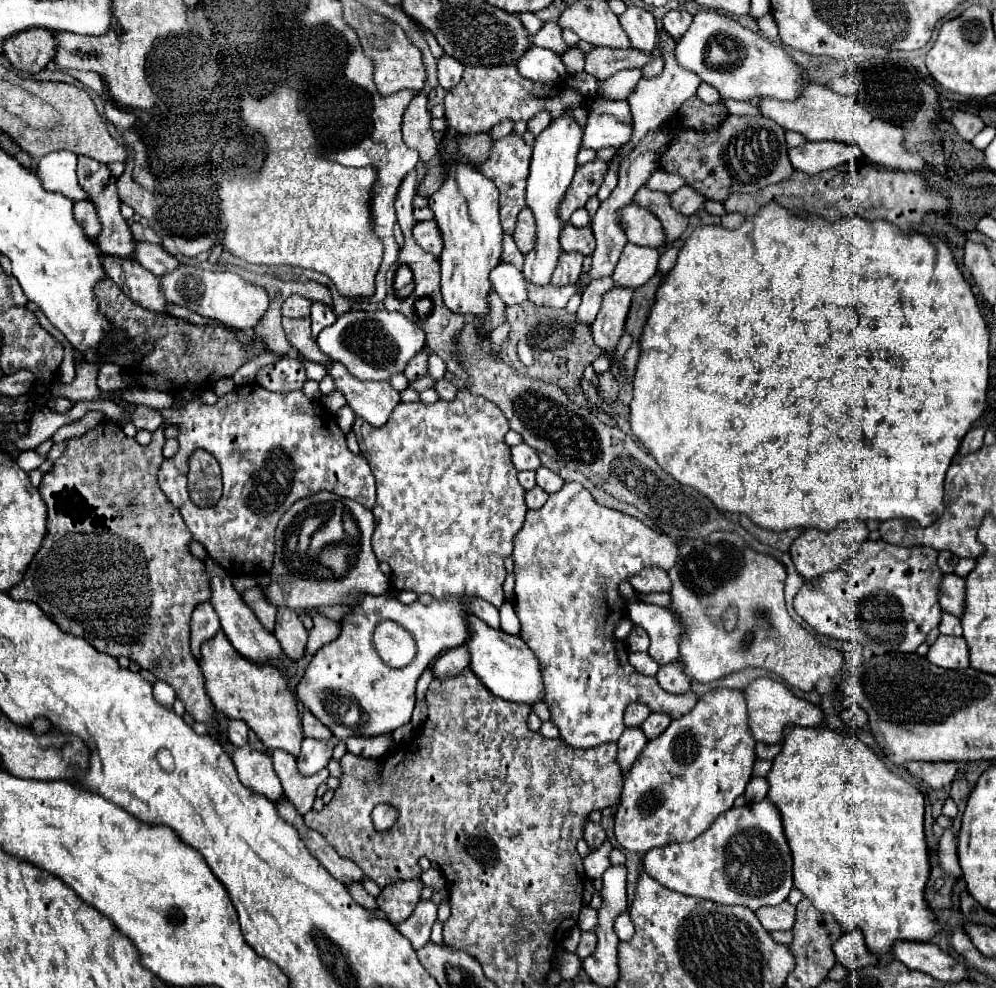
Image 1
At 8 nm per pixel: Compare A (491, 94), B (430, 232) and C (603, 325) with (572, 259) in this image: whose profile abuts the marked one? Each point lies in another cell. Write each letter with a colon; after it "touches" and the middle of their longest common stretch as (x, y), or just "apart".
A: apart
B: apart
C: apart

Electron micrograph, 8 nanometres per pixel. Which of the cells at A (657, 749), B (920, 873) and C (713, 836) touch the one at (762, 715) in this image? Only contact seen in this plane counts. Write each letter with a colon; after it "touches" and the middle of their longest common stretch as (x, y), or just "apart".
A: touches (746, 717)
B: touches (797, 724)
C: apart

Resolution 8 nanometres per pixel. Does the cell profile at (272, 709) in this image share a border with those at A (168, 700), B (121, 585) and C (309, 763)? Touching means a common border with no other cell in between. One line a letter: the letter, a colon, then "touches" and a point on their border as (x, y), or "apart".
A: apart
B: touches (203, 680)
C: touches (300, 746)

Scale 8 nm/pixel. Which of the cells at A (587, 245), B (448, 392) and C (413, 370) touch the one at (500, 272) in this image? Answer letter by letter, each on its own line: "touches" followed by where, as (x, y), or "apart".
A: apart
B: apart
C: apart

